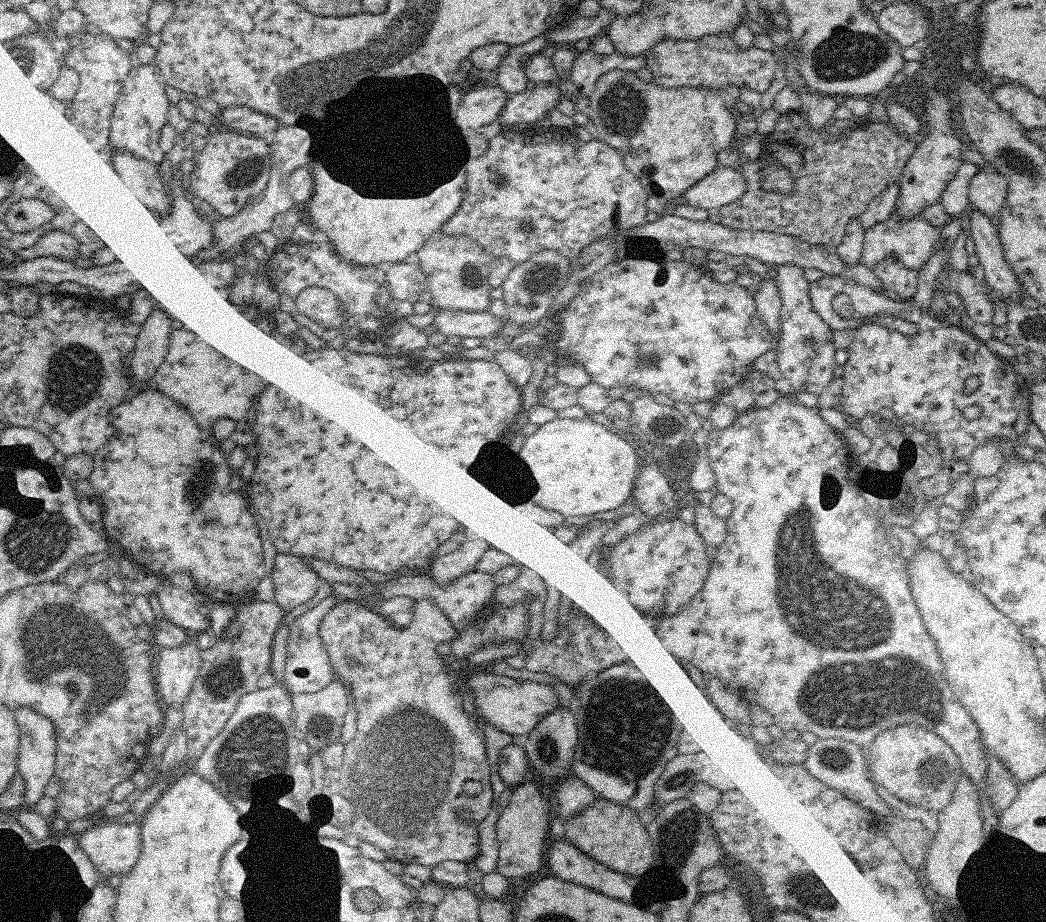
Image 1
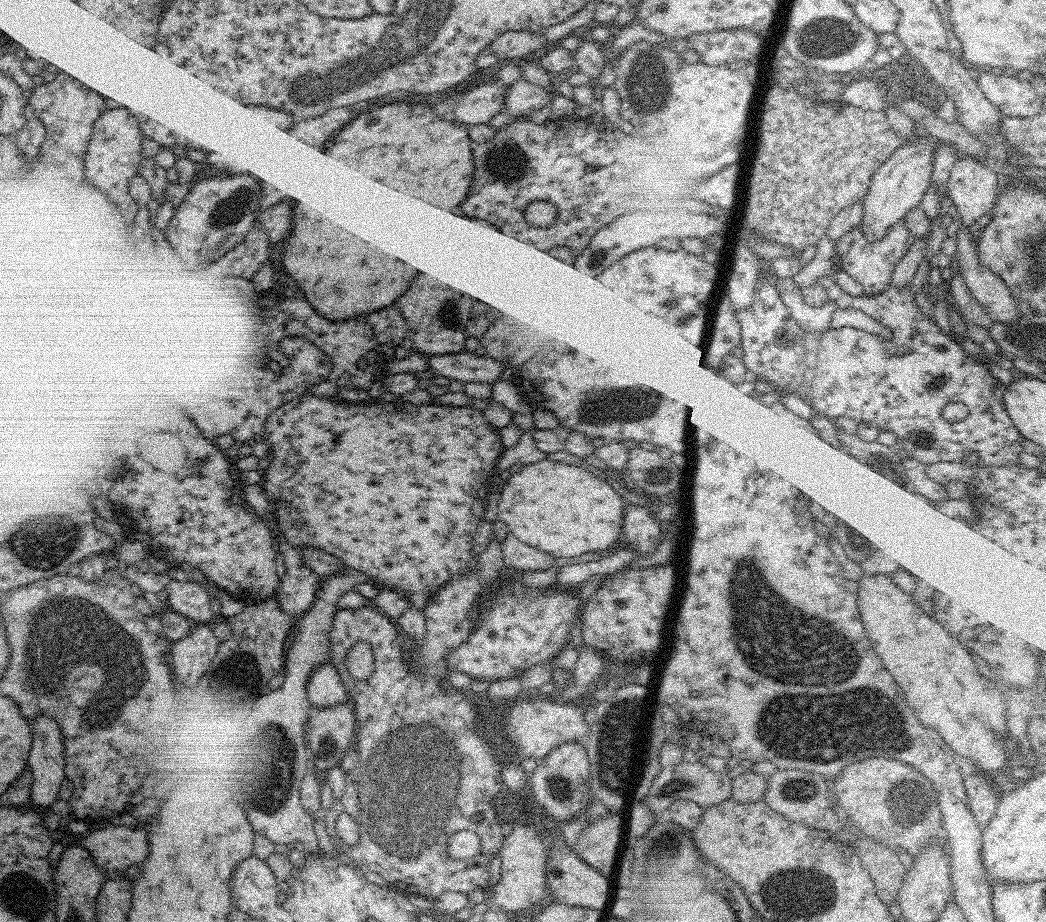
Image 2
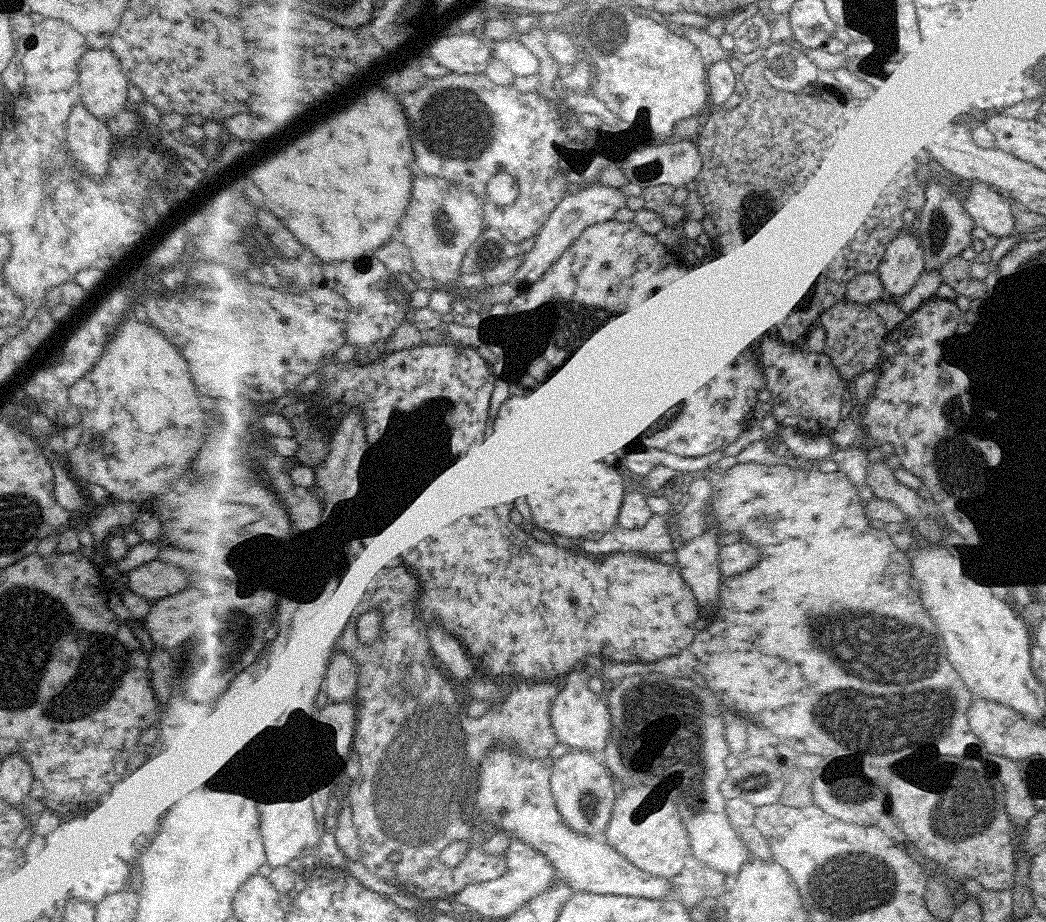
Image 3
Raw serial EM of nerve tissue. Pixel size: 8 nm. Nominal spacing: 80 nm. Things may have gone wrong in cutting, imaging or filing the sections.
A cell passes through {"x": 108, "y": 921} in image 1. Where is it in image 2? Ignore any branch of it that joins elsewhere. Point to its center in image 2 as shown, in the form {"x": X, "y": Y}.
{"x": 113, "y": 906}

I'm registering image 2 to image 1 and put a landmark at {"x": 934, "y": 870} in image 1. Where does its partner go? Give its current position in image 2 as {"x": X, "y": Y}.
{"x": 904, "y": 891}

